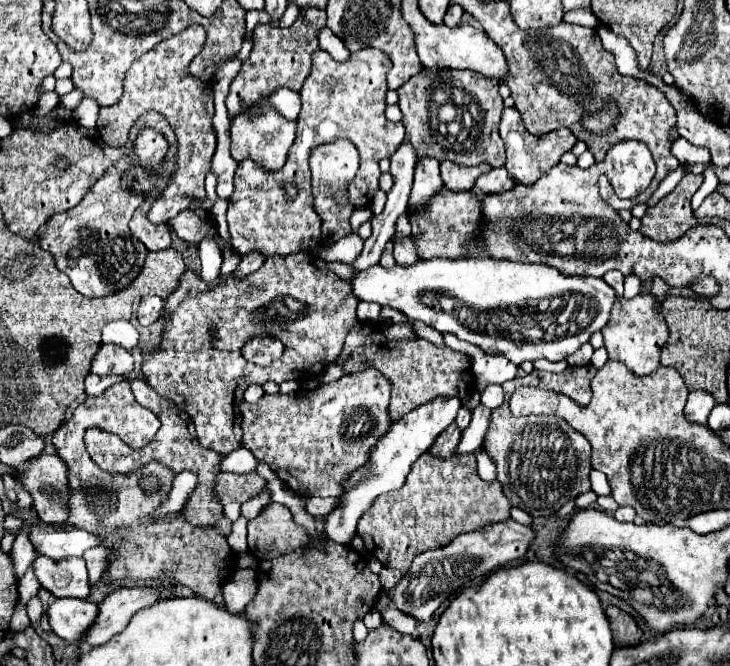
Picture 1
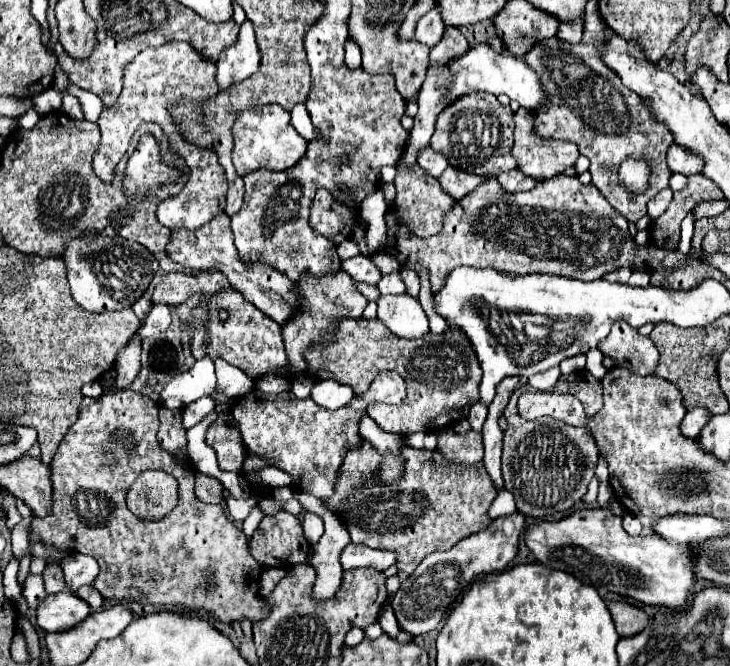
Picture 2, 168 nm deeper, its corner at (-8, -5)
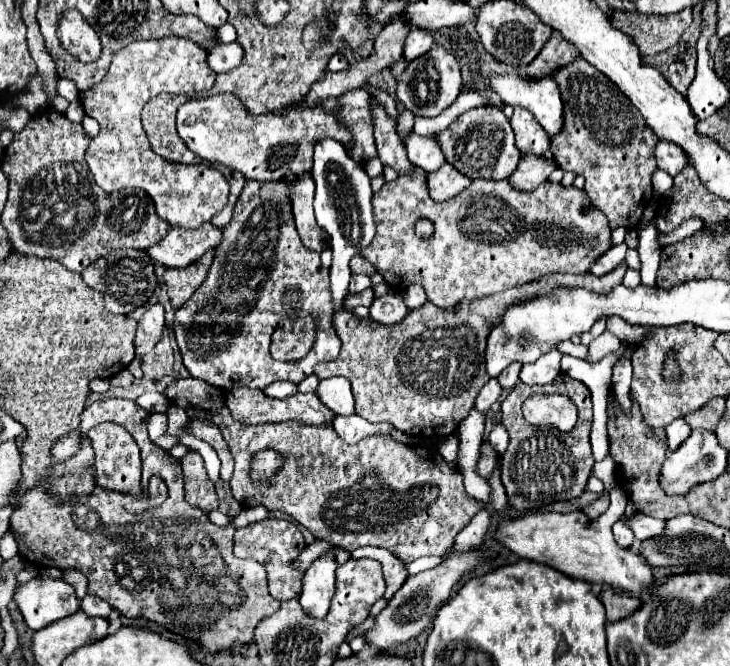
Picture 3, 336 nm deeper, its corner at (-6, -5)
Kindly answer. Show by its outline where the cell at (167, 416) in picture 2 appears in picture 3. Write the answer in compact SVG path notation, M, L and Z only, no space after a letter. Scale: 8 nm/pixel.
M150 414L148 418L148 434L152 440L156 440L158 436L166 434L168 430L168 418L166 414Z

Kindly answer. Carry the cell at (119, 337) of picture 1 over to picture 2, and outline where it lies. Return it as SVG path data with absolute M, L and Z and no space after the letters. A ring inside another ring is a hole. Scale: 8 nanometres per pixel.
M132 338L122 354L116 358L116 388L102 394L96 402L84 408L72 428L66 432L62 446L58 446L54 460L50 464L52 470L52 486L54 486L54 502L52 512L46 520L34 516L30 524L28 540L46 540L54 544L54 548L74 548L74 552L88 554L98 560L100 574L94 580L94 588L106 598L114 602L138 602L138 604L160 604L184 610L184 614L212 616L220 622L232 624L248 618L252 624L266 618L270 606L266 606L260 596L260 564L248 552L248 538L236 524L226 516L222 506L204 504L194 494L194 468L190 462L174 460L170 452L162 450L156 438L158 432L158 404L142 396L138 392L130 392L124 386L132 382L140 372L140 352L142 344L138 338ZM118 428L128 428L132 432L135 444L130 448L124 446L115 435ZM144 470L164 470L178 480L178 506L168 512L162 520L144 522L136 518L126 508L126 494L132 482Z

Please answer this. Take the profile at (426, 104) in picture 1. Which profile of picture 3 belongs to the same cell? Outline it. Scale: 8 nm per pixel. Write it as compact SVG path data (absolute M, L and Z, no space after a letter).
M494 106L472 108L458 116L446 130L436 134L436 140L446 156L446 162L456 170L464 172L468 178L486 178L486 180L504 180L508 178L520 160L520 152L514 146L514 132L510 120L502 110Z

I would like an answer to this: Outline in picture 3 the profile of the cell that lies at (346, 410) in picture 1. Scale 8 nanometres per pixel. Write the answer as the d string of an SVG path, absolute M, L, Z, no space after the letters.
M234 386L232 390L226 392L226 406L232 412L232 418L242 422L242 424L268 424L268 422L286 422L286 420L294 420L294 422L302 422L306 426L326 426L332 424L336 414L326 408L316 394L294 394L290 398L270 398L266 396L262 390L256 388L246 388L246 386Z

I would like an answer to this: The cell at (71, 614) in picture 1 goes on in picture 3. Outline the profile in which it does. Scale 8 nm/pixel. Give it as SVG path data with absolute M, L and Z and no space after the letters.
M34 578L14 590L14 600L32 630L40 630L80 610L74 588L64 580Z

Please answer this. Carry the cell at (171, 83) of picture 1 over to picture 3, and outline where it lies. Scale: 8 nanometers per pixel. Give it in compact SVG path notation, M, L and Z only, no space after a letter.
M188 38L142 40L122 48L112 56L112 64L104 80L80 94L80 102L88 116L100 124L100 134L92 138L86 150L86 162L94 182L104 192L118 192L124 188L140 188L156 204L156 212L172 228L198 228L210 222L228 200L228 180L208 164L178 164L161 157L152 150L144 132L140 114L144 104L162 92L194 94L210 90L216 72L206 62L206 50Z

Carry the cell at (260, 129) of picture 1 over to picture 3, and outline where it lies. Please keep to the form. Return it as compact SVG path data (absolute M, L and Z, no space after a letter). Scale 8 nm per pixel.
M230 92L186 100L178 110L176 128L188 148L202 160L220 162L260 182L308 174L312 170L312 144L320 138L330 136L344 146L352 144L350 132L342 128L334 116L318 108L290 108L286 114L266 112L254 116Z

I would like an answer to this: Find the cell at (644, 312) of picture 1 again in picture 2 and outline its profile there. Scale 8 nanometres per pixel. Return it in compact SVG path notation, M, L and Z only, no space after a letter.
M626 322L614 324L610 336L598 344L598 350L604 356L612 356L620 366L628 368L638 376L654 374L658 364L658 350L650 338L640 336L636 328L630 328Z

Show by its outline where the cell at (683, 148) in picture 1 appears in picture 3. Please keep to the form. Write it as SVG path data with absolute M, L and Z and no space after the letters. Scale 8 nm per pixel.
M664 140L658 142L654 154L658 160L658 168L668 172L670 176L680 174L688 162L688 156L684 156L684 152L680 152L680 148L676 148L676 144L668 144Z

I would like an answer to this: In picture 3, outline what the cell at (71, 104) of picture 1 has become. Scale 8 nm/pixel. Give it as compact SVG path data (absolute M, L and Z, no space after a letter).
M78 100L70 102L70 106L68 106L68 110L66 110L66 118L72 120L72 122L82 122L82 118L84 118L84 108L82 108L82 104L80 104Z

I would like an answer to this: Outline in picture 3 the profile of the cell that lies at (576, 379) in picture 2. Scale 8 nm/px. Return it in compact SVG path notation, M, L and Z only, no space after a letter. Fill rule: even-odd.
M560 372L552 384L528 386L516 384L516 388L502 402L502 424L510 434L510 444L502 456L502 484L512 508L520 512L538 512L558 500L578 498L588 484L594 458L590 452L590 426L592 426L592 400L584 384L576 382L568 374ZM532 392L560 392L566 394L578 408L578 422L572 432L560 432L556 428L536 428L528 424L520 412L520 396Z

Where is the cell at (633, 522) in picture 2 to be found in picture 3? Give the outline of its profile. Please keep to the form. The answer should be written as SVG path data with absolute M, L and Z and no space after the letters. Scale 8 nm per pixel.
M618 520L618 522L614 524L614 538L616 538L616 542L618 542L620 546L632 546L632 544L634 544L634 532L632 532L632 528L628 526L626 520Z

